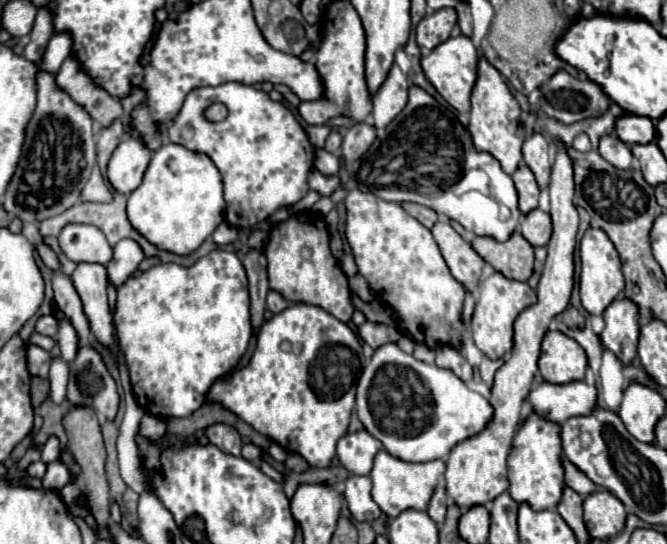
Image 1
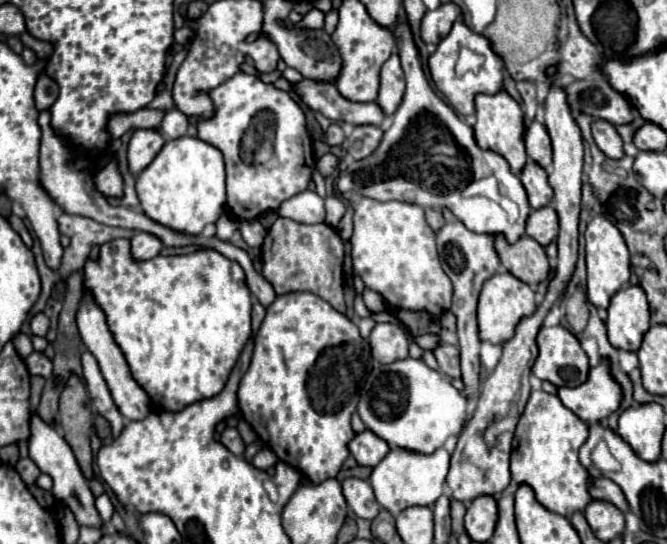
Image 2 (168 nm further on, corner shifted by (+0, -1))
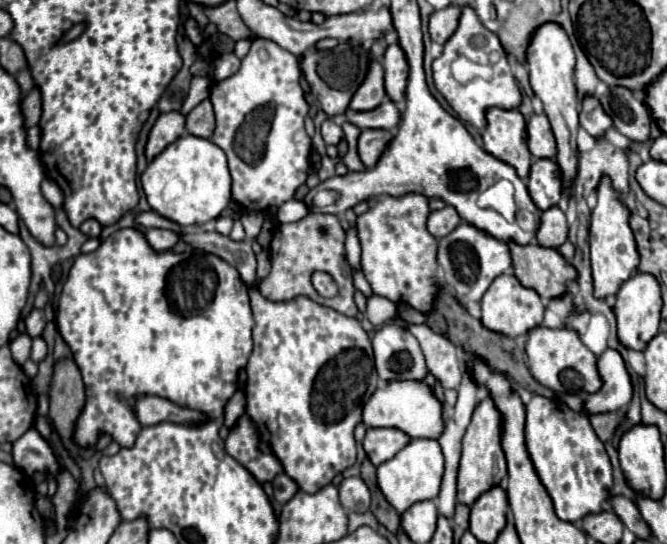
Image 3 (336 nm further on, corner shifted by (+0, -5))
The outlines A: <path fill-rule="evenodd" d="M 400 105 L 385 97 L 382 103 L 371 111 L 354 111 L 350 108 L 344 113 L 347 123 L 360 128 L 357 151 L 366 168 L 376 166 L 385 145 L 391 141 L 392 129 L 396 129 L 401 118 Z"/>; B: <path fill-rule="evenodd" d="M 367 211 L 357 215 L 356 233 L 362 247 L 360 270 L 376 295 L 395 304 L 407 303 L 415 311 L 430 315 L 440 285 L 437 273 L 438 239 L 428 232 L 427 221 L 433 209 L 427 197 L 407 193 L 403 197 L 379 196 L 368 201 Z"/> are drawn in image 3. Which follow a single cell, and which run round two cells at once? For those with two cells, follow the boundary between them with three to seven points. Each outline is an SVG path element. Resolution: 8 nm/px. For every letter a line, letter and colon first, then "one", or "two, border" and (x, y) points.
A: two, border (361, 130), (363, 128), (381, 128), (389, 132)
B: one

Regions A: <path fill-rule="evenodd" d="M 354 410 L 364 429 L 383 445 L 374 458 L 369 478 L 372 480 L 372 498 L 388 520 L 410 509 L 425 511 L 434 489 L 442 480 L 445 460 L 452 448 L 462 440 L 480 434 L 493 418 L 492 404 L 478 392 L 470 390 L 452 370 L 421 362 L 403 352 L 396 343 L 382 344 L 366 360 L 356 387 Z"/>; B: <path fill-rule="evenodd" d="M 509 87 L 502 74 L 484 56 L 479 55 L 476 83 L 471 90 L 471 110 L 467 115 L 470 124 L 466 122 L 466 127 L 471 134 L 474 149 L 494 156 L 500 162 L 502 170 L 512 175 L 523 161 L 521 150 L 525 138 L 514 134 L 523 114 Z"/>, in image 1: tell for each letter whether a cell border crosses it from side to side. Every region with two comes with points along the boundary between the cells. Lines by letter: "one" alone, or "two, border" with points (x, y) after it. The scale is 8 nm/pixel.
A: two, border (383, 449), (386, 449), (395, 457), (412, 462), (430, 461), (432, 459), (444, 460)
B: one

